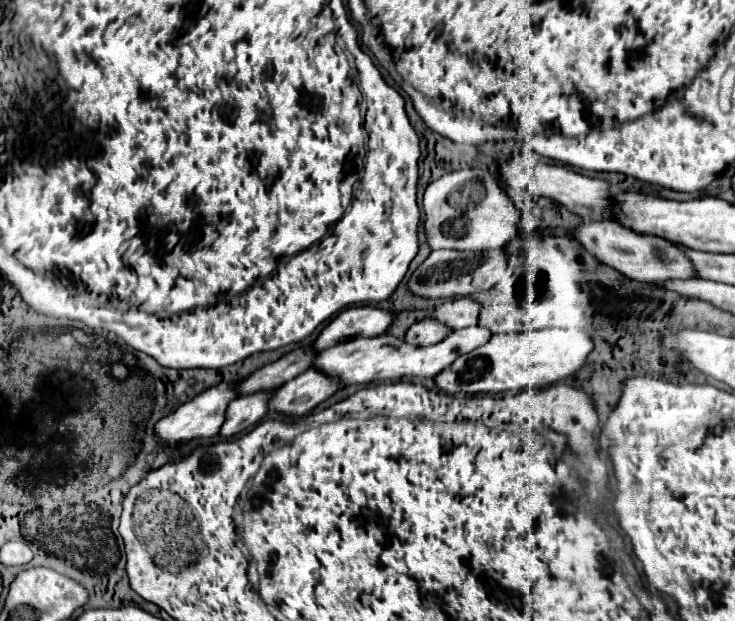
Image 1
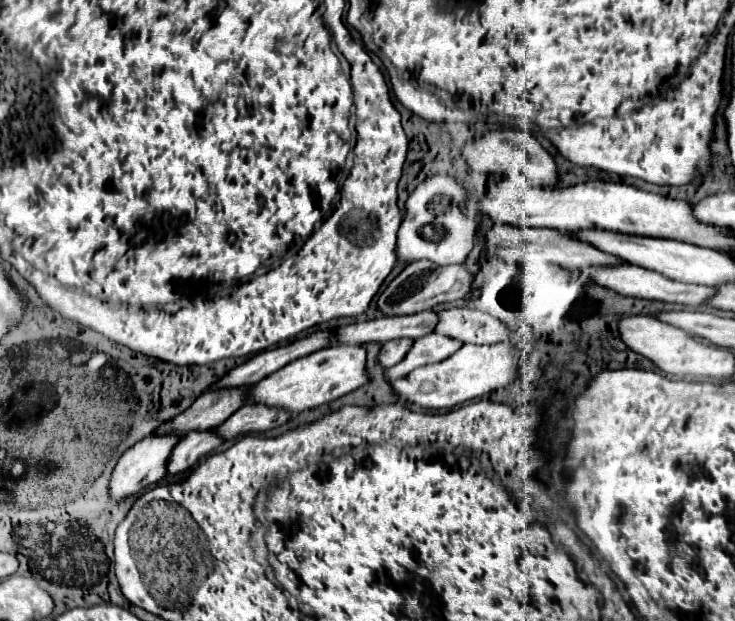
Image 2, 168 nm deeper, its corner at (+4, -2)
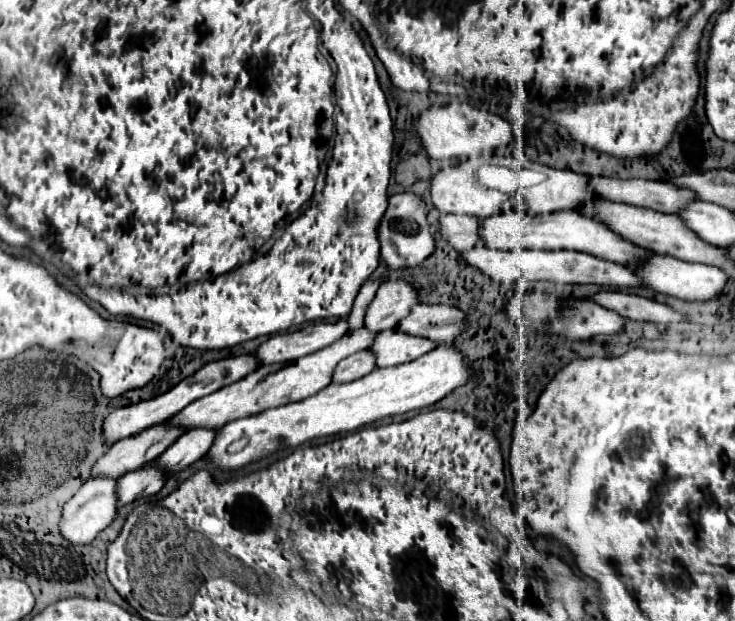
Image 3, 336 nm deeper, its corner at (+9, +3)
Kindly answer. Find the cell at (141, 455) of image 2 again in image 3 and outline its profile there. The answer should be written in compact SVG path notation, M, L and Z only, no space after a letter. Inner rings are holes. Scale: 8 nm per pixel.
M91 479L65 503L63 517L59 521L59 533L63 539L67 539L71 545L87 545L113 521L115 483L115 479Z

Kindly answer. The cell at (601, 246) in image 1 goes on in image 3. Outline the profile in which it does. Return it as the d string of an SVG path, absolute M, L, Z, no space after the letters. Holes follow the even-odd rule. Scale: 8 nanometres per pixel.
M441 215L439 223L441 223L441 233L443 233L445 241L449 243L449 247L453 247L457 251L465 251L465 249L479 245L479 239L477 239L479 219L477 217Z

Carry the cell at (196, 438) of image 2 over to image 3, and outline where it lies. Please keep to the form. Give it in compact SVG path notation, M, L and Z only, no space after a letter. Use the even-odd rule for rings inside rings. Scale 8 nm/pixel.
M143 465L139 471L131 471L123 475L115 485L117 495L117 509L123 505L139 499L139 497L151 497L161 491L165 483L165 475L157 471L153 465Z

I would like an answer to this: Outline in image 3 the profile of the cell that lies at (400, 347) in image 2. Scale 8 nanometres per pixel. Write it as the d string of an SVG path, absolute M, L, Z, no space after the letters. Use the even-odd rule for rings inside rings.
M365 349L365 351L353 353L353 355L345 357L341 363L337 363L335 375L333 375L331 383L355 381L355 379L359 379L359 377L365 377L365 375L371 373L373 369L375 369L375 357Z

